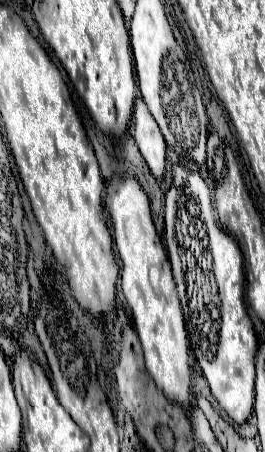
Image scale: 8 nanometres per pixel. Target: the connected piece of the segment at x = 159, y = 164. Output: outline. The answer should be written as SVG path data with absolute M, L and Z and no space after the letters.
M142 97L134 101L134 139L152 175L156 179L162 179L166 165L166 143L158 123L152 119L152 113L148 111Z

